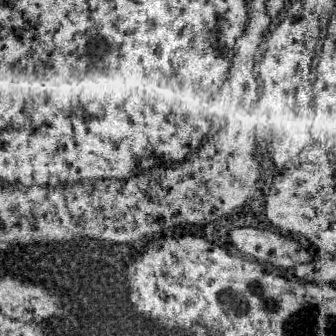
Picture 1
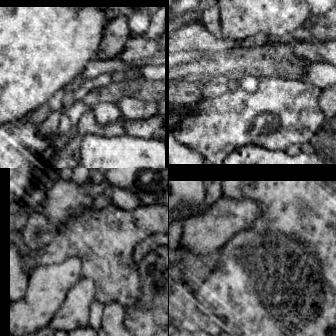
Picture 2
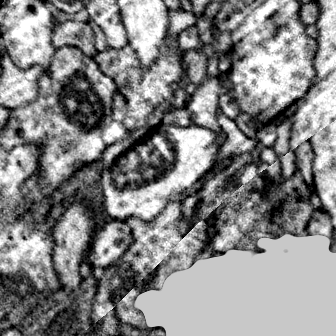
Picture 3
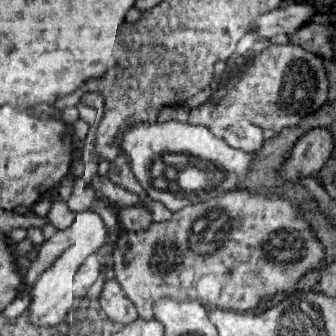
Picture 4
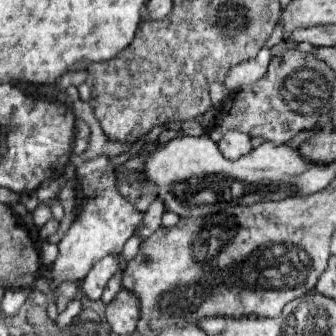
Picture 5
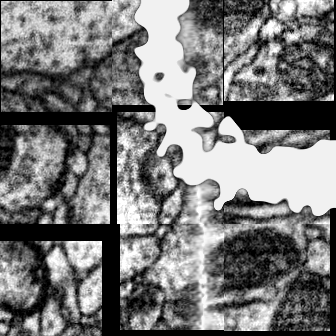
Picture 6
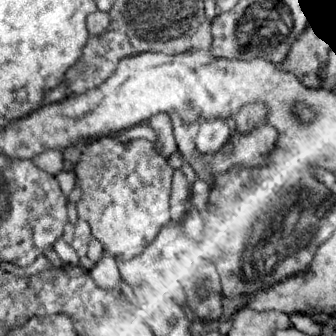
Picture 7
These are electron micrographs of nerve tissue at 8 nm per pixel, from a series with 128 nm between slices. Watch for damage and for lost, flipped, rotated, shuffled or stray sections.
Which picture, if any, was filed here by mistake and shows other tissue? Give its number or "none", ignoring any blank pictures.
1

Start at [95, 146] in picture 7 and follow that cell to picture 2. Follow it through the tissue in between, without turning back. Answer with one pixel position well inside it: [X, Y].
[48, 285]

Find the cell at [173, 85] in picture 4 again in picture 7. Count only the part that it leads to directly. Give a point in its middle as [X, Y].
[157, 11]

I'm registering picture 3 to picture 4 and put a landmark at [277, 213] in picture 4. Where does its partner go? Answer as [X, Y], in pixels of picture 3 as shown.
[43, 223]

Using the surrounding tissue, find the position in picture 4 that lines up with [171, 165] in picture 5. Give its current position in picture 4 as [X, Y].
[172, 150]

